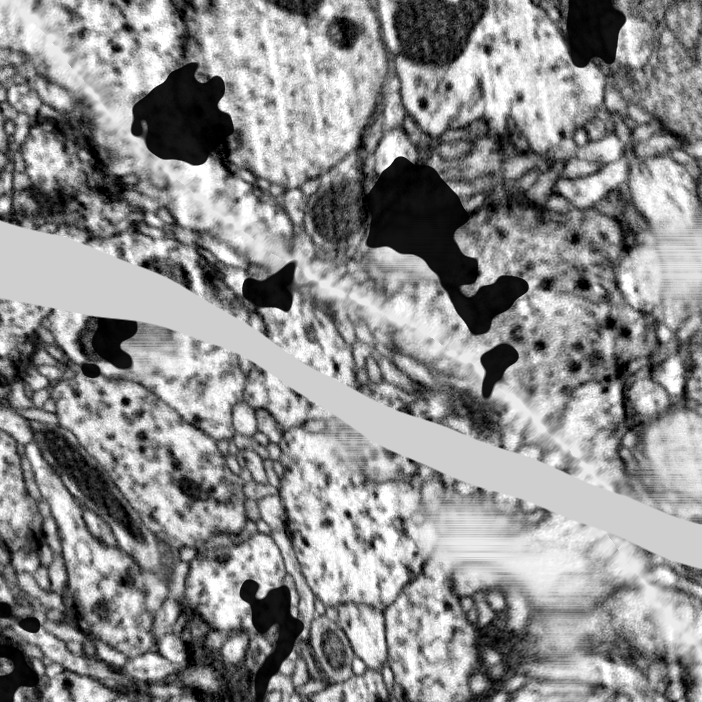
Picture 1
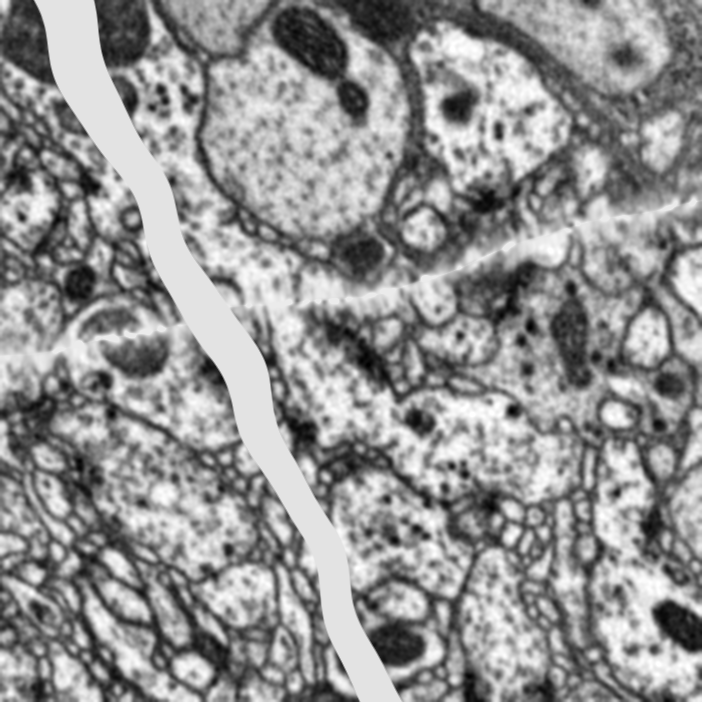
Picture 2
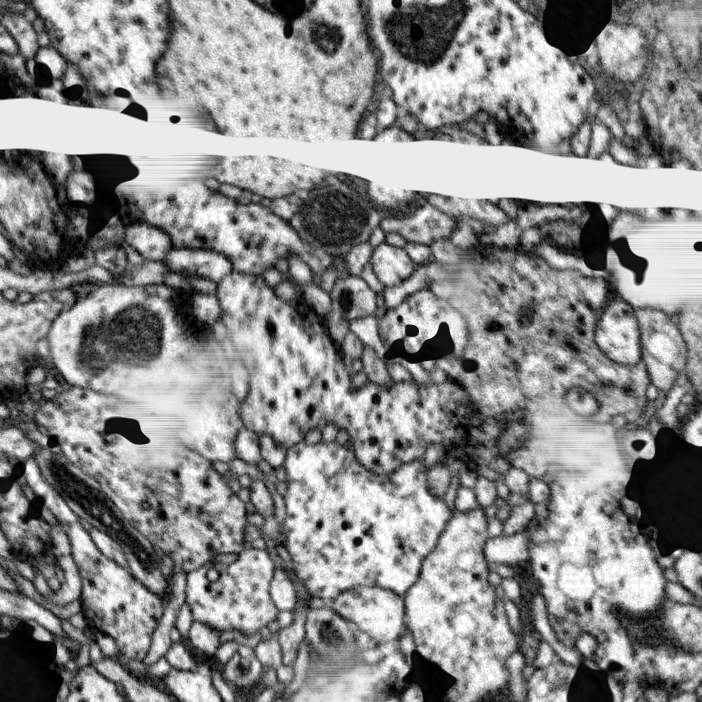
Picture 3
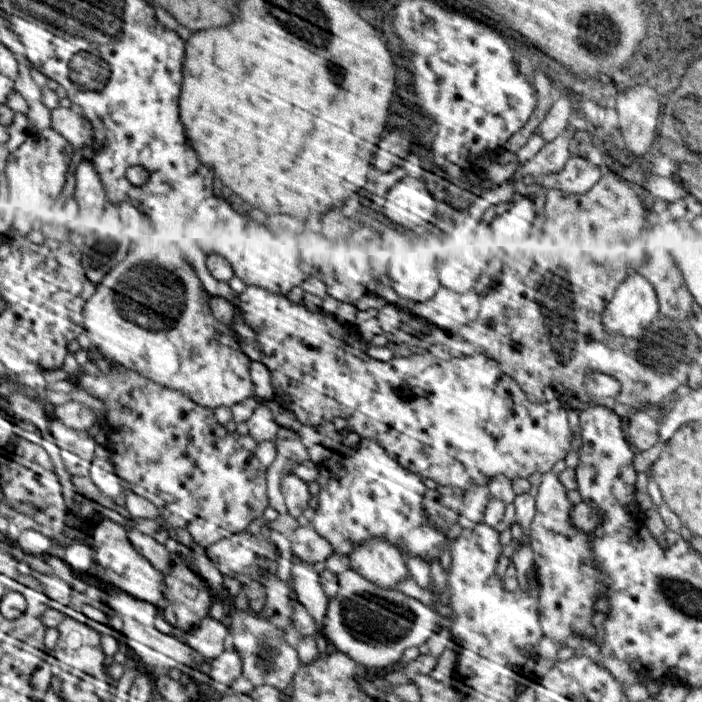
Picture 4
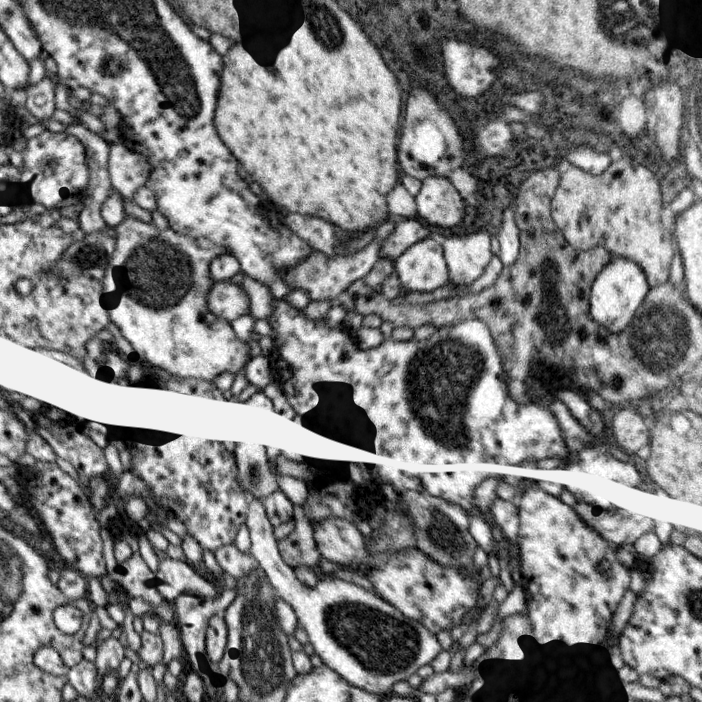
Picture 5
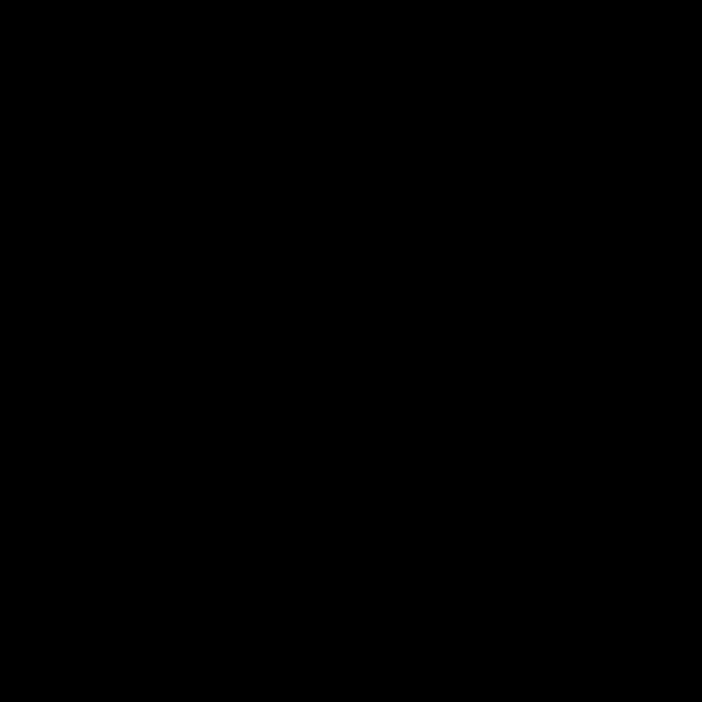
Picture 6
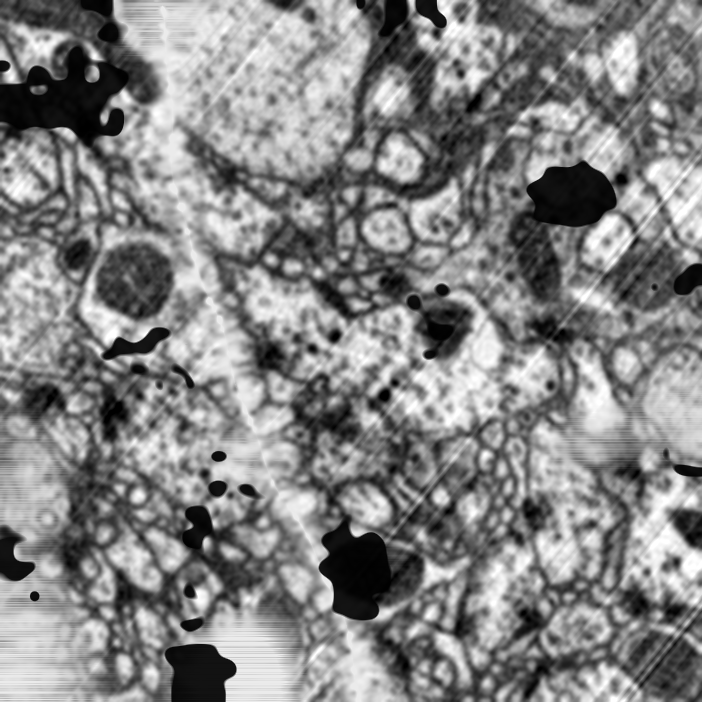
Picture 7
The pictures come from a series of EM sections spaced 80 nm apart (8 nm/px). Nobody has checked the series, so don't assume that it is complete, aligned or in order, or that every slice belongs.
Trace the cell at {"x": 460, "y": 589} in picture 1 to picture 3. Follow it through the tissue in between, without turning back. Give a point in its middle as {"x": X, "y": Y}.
{"x": 508, "y": 550}

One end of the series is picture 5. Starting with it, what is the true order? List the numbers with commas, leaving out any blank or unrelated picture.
5, 7, 4, 2, 3, 1

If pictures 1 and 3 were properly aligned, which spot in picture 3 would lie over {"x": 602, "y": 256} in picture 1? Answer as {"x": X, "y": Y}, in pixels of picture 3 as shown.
{"x": 580, "y": 312}

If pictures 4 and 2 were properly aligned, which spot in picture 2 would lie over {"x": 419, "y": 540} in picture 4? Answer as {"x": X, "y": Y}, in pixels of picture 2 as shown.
{"x": 440, "y": 567}

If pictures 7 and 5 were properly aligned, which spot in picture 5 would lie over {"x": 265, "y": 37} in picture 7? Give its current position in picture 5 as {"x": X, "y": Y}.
{"x": 309, "y": 79}

